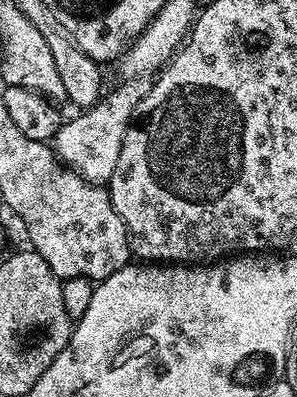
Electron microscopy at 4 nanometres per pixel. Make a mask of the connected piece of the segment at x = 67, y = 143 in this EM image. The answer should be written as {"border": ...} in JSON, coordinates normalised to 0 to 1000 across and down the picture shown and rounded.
{"border":[[[444,184],[391,227],[364,232],[290,282],[256,285],[253,300],[222,305],[185,338],[178,368],[226,401],[279,443],[323,463],[370,456],[394,423],[394,393],[407,393],[407,363],[428,340],[428,320],[455,295],[461,262],[488,252],[508,229],[515,204],[505,184]]]}

